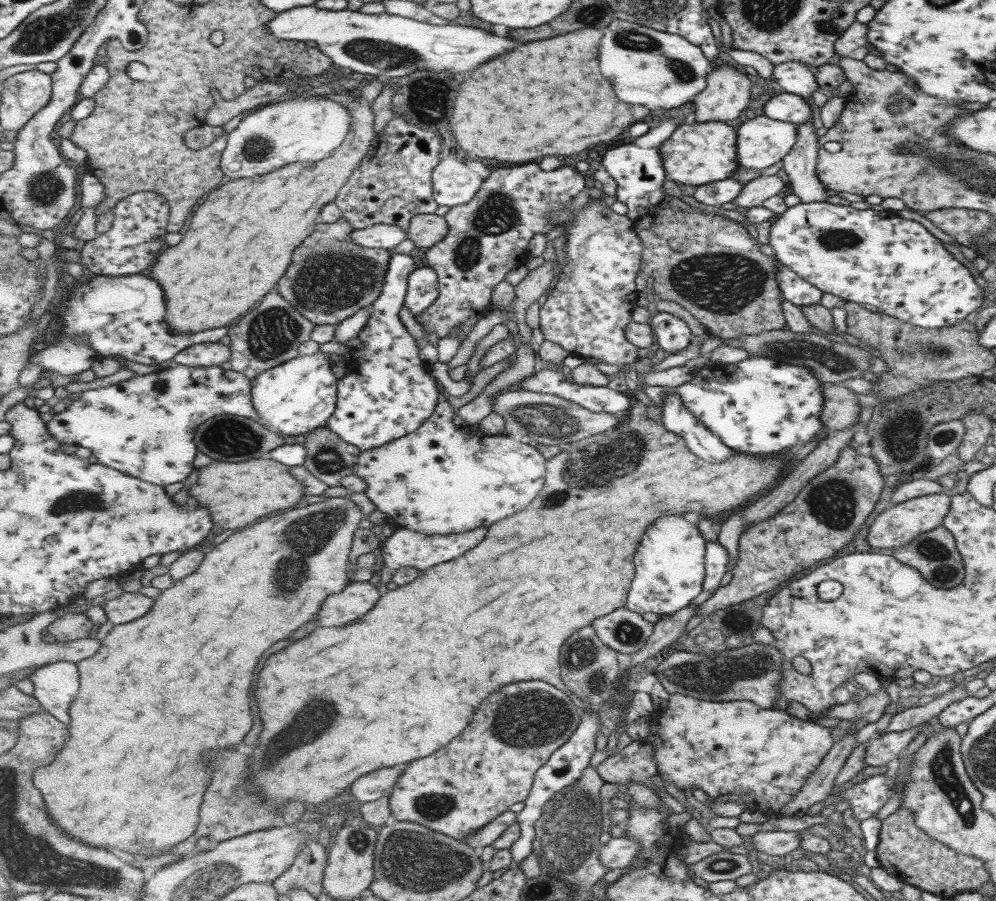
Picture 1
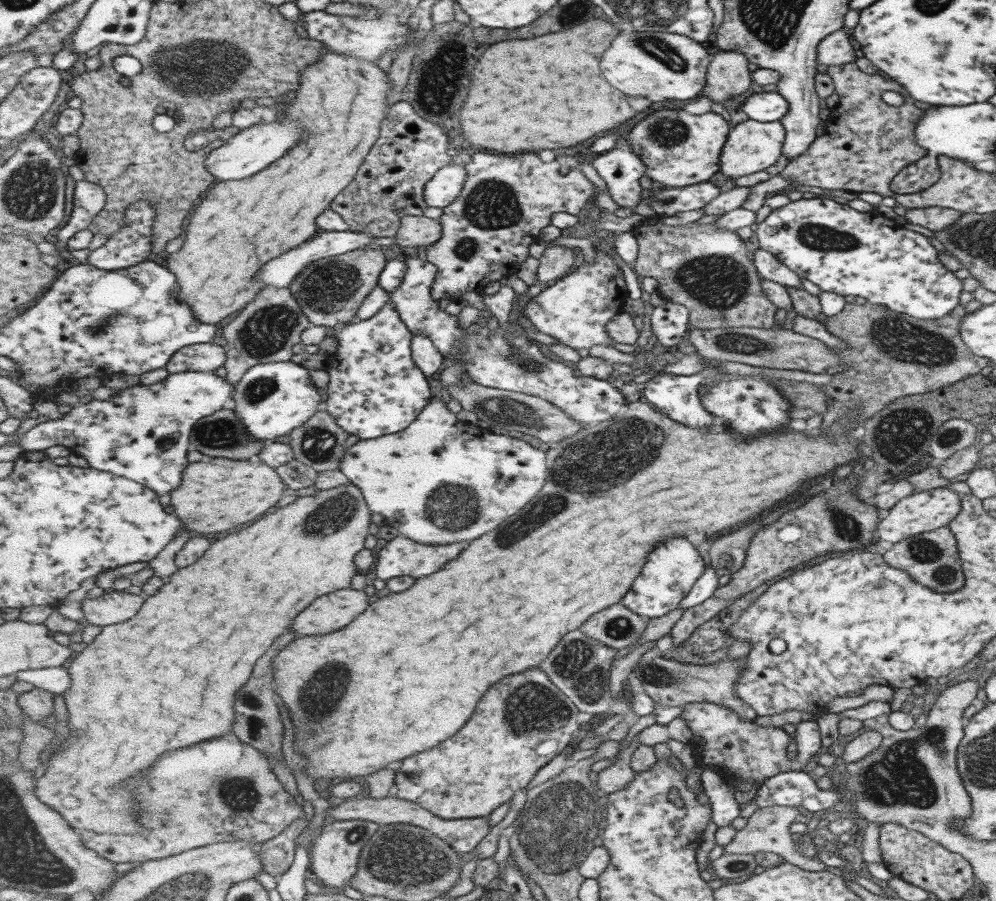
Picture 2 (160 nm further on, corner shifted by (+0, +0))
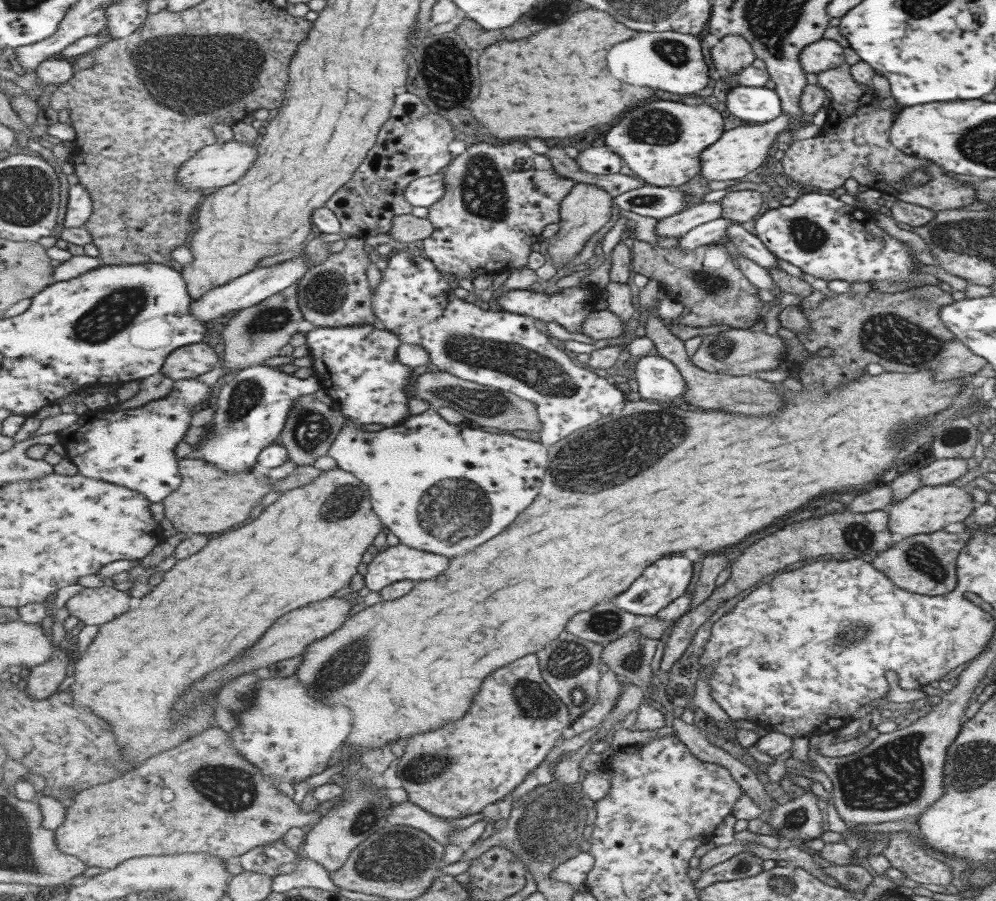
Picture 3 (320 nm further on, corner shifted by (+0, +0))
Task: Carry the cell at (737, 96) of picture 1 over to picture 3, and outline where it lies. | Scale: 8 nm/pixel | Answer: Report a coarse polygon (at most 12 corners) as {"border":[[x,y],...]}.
{"border":[[736,34],[710,48],[727,82],[755,60],[752,44]]}

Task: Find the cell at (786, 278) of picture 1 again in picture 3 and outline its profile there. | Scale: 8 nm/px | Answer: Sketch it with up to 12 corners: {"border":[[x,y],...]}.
{"border":[[731,223],[728,243],[765,270],[777,267],[775,256],[753,234]]}

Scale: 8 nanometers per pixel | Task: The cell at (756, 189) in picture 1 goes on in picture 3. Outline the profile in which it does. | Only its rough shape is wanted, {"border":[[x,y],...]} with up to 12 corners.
{"border":[[718,201],[660,219],[656,238],[680,238],[719,218]]}

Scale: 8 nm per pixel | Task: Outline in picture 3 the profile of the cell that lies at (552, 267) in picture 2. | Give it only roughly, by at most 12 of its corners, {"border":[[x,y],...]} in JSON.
{"border":[[577,182],[559,231],[546,240],[555,268],[611,220],[609,192]]}

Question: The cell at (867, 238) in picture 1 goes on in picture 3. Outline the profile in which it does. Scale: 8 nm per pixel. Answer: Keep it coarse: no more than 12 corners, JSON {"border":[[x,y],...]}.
{"border":[[820,192],[754,223],[821,280],[905,282],[916,260],[861,208]]}

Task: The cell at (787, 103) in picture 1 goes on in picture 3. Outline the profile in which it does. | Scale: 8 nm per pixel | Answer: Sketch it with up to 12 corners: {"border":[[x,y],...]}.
{"border":[[734,87],[723,107],[755,123],[780,112],[774,89]]}

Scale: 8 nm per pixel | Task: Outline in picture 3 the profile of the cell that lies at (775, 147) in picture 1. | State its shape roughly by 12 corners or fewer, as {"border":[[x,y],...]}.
{"border":[[790,116],[739,125],[702,152],[705,180],[738,180],[761,166]]}

